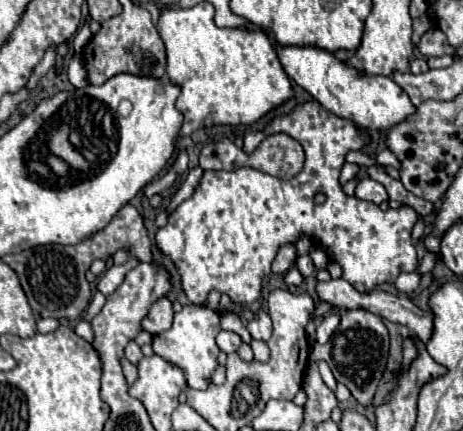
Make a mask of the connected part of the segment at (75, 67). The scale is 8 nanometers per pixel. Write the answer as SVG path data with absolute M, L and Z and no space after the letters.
M79 54L75 56L75 62L69 62L67 74L69 74L69 82L71 82L77 90L81 90L81 88L87 86L87 72L85 72L85 68L83 68L83 62L81 62L81 56L79 56Z

